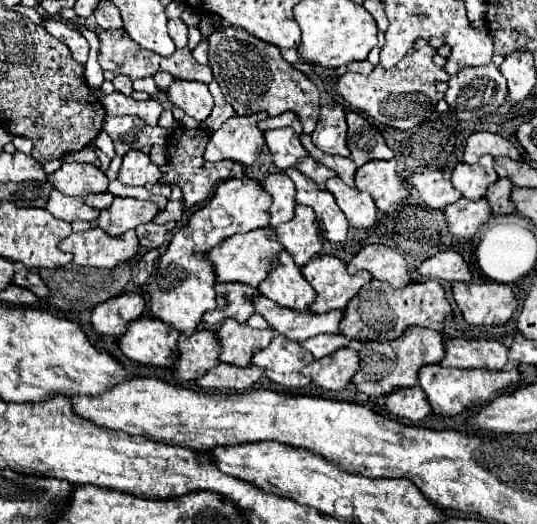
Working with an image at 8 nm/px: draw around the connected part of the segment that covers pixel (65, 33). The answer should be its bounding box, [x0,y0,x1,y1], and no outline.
[44,19,88,65]

